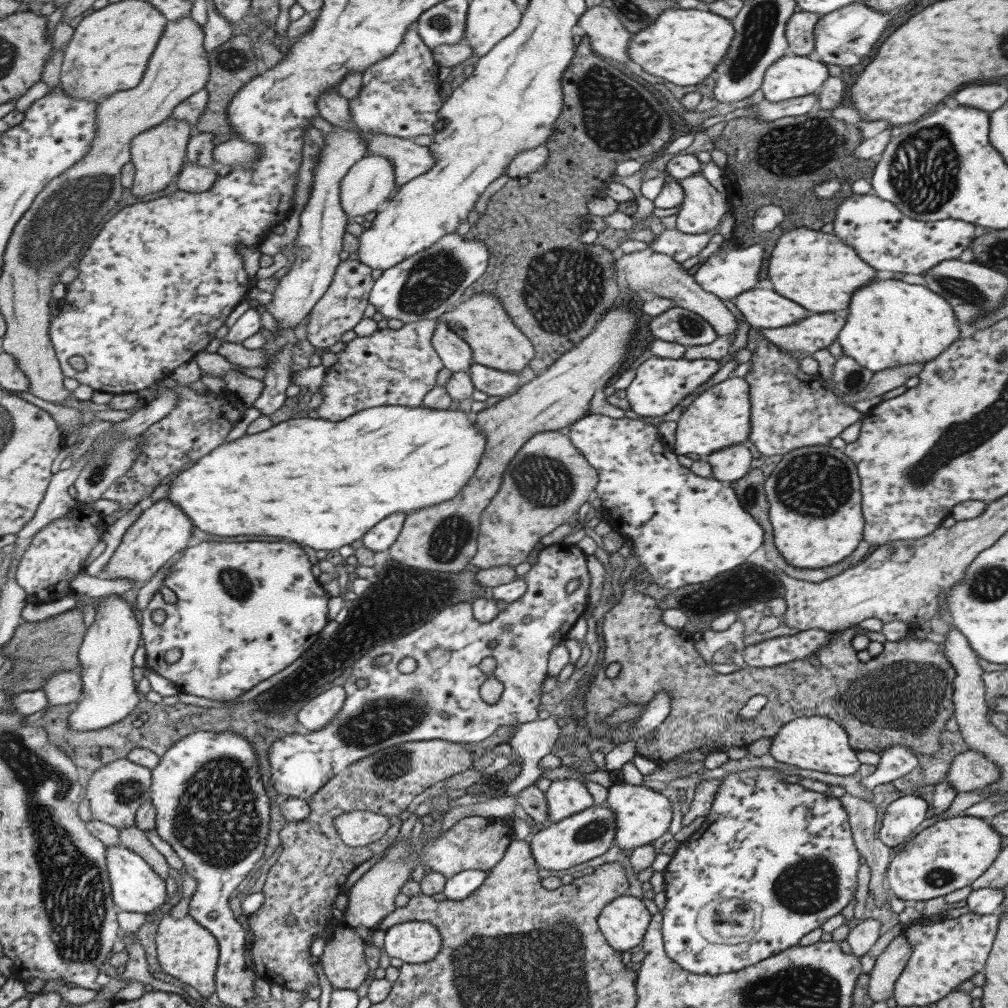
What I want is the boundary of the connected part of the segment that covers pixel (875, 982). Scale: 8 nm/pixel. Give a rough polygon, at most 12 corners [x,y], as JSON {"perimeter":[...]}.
{"perimeter":[[895,936],[868,974],[873,1002],[891,998],[904,972],[910,944]]}

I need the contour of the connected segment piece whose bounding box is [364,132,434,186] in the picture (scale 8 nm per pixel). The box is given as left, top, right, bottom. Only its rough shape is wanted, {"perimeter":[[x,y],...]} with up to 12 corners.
{"perimeter":[[366,134],[367,155],[393,166],[394,183],[425,174],[426,146],[388,134]]}

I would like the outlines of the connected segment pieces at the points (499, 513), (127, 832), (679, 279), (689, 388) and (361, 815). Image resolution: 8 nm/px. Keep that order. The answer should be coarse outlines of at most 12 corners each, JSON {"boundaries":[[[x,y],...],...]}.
{"boundaries":[[[557,431],[531,436],[481,511],[479,569],[521,564],[593,496]],[[133,825],[119,828],[118,840],[166,880],[169,865]],[[646,247],[613,252],[631,290],[668,298],[704,318],[716,336],[737,323],[686,265]],[[650,357],[626,387],[630,410],[663,417],[719,370],[715,359]],[[352,810],[334,818],[347,847],[375,841],[383,816]]]}

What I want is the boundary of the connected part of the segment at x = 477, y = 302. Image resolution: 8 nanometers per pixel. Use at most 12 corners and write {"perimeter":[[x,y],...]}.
{"perimeter":[[491,293],[461,300],[440,320],[472,362],[521,372],[531,341]]}

